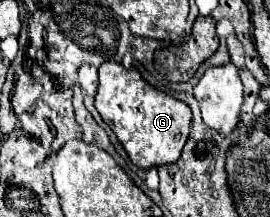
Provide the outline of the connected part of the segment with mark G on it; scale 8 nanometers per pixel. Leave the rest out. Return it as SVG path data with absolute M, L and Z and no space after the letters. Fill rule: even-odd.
M116 61L102 63L98 69L98 91L94 97L94 107L116 133L130 161L142 169L174 163L190 135L190 107L150 87L136 69L124 69ZM134 113L138 115L136 121ZM138 127L142 127L142 135L138 135Z

